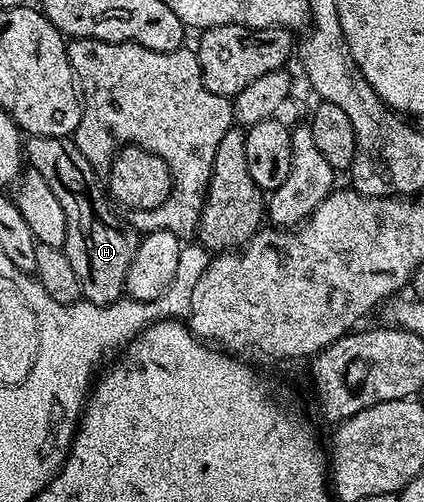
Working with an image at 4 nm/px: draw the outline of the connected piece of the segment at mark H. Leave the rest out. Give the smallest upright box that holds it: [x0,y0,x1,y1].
[23,135,141,307]

